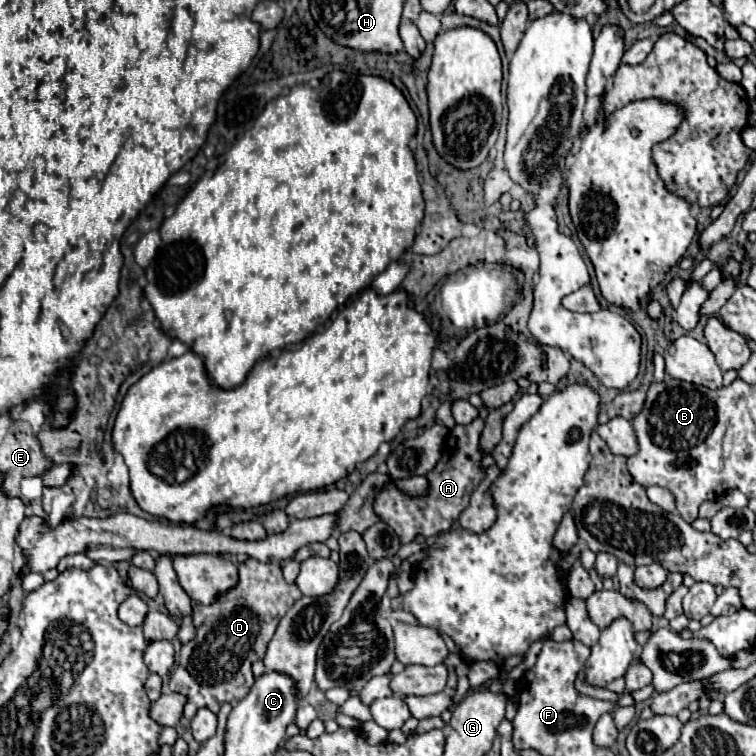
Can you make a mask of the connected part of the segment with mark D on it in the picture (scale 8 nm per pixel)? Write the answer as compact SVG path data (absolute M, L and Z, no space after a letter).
M248 558L246 562L238 564L238 584L234 588L220 594L210 606L196 604L192 608L192 622L194 622L194 628L196 628L196 636L182 646L178 666L170 674L170 680L168 680L168 688L172 692L186 696L184 716L194 716L198 712L198 708L208 708L216 714L220 710L220 704L232 702L232 700L238 702L248 694L248 690L254 682L252 662L264 658L264 650L266 650L268 642L272 640L280 618L284 618L288 608L300 596L302 594L300 594L298 586L288 584L282 578L280 564L274 564L274 562L262 564L262 562L256 562L254 558Z

